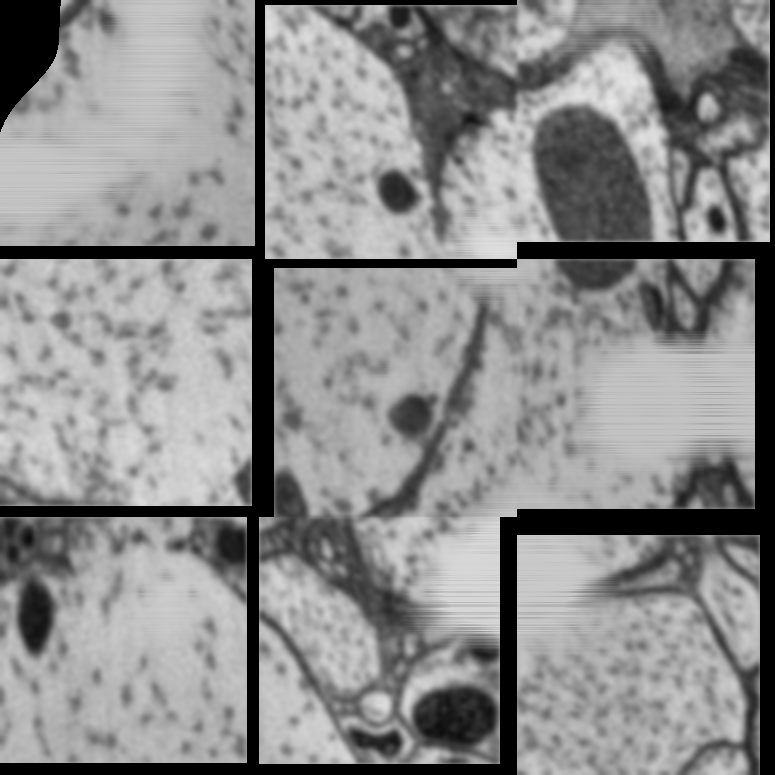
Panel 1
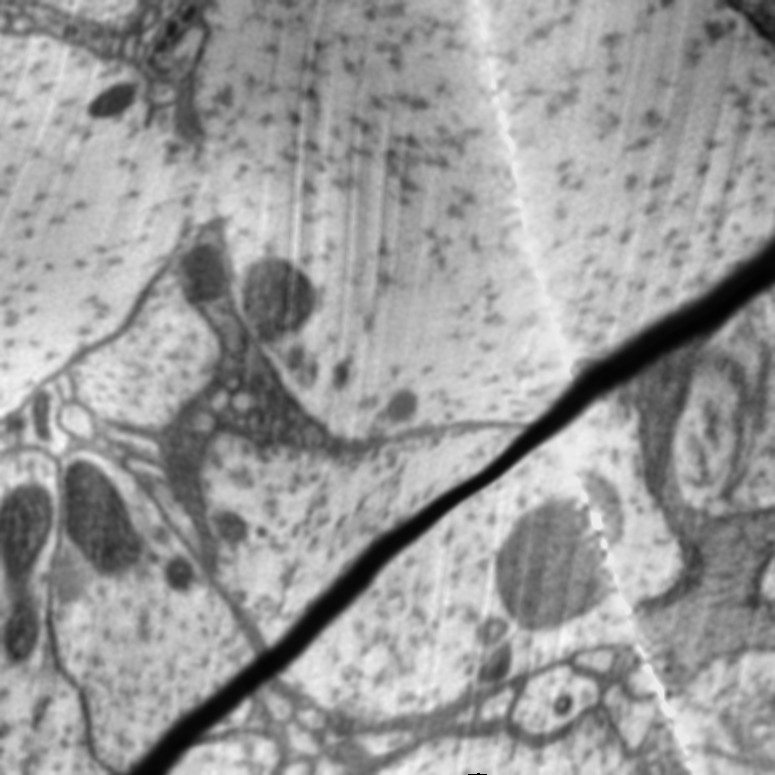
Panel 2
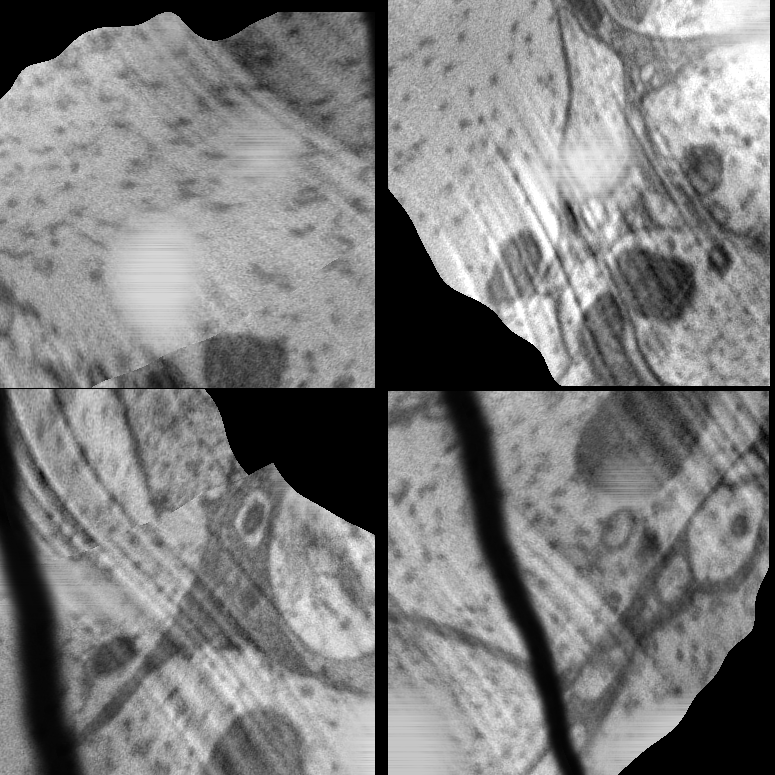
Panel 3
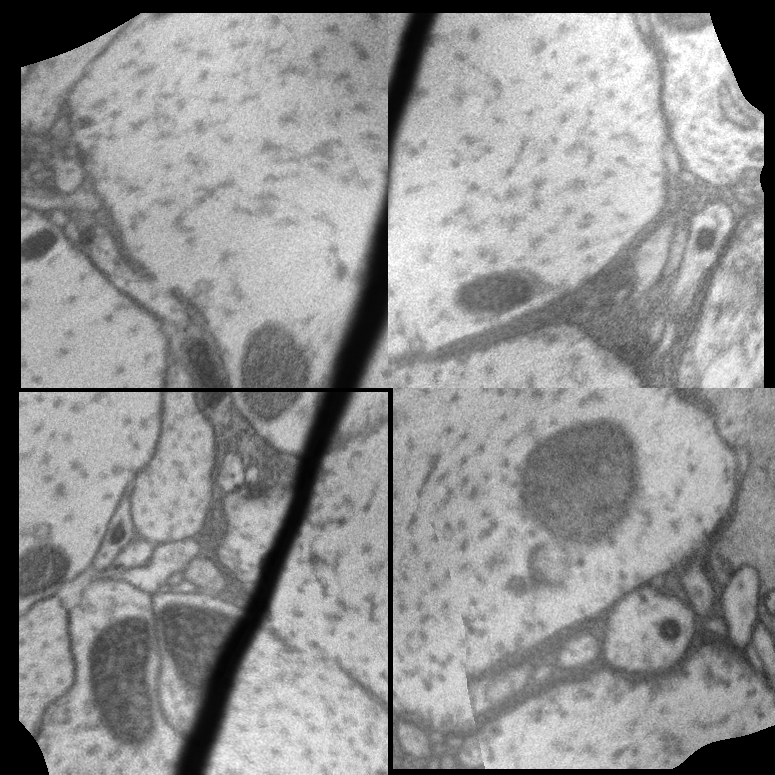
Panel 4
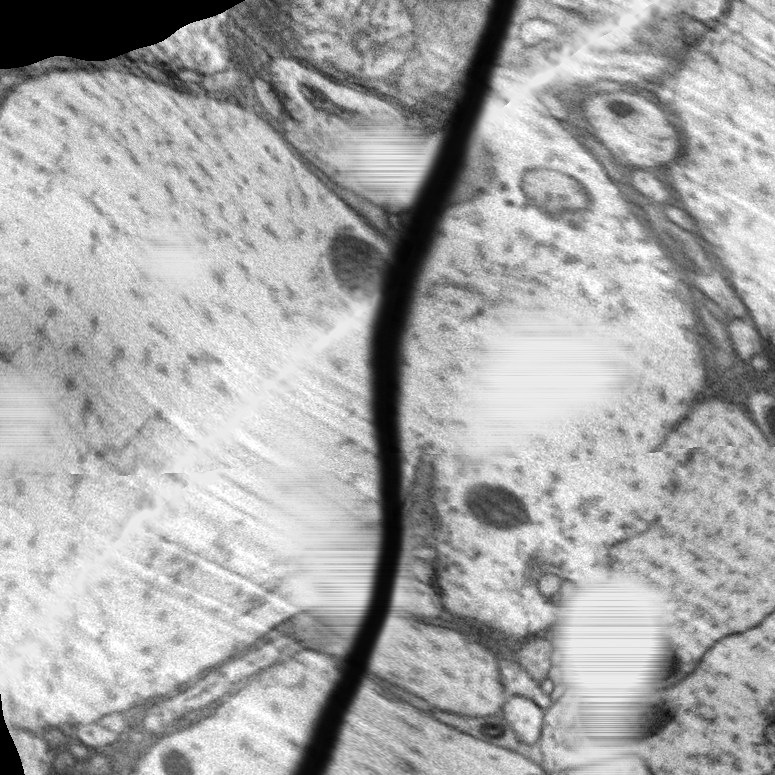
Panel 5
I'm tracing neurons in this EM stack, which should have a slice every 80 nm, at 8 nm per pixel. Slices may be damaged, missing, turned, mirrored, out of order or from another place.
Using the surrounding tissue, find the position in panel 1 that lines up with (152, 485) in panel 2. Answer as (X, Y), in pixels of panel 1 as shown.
(421, 656)

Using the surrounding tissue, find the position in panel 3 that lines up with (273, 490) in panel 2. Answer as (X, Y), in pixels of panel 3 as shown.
(699, 103)

